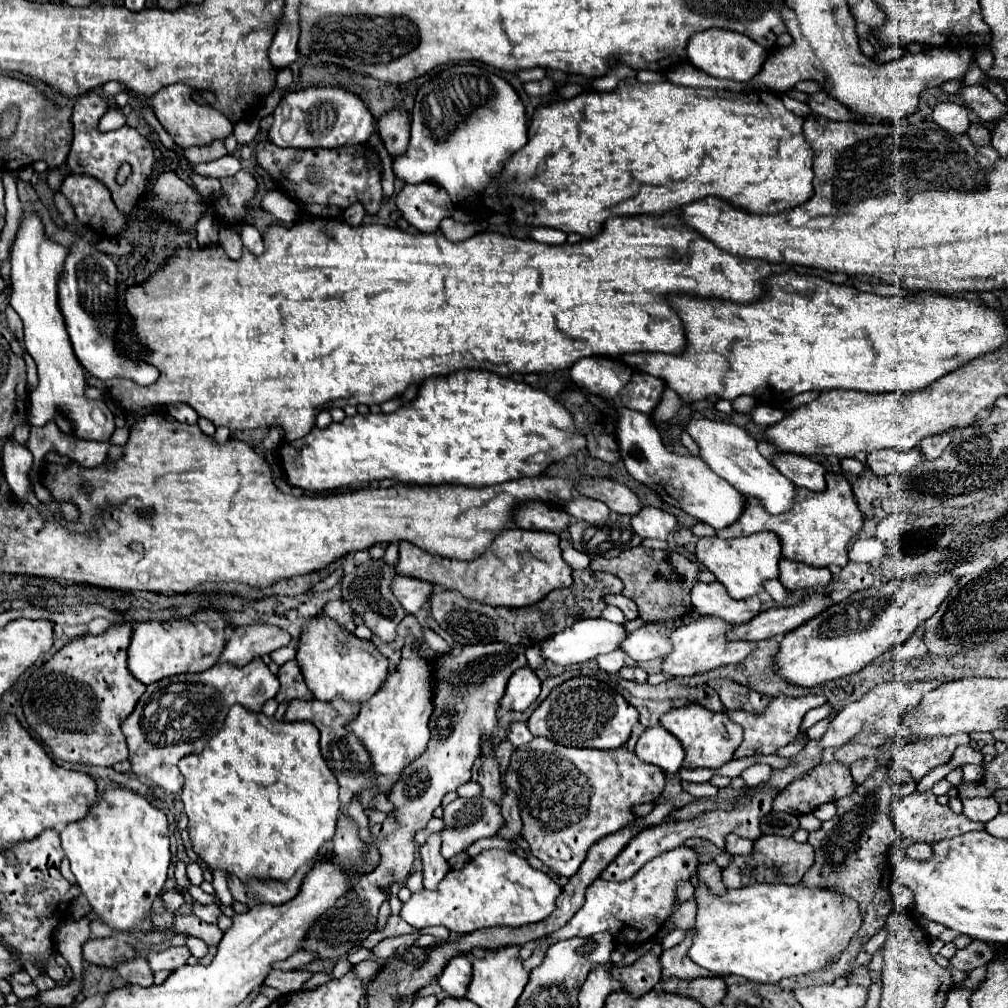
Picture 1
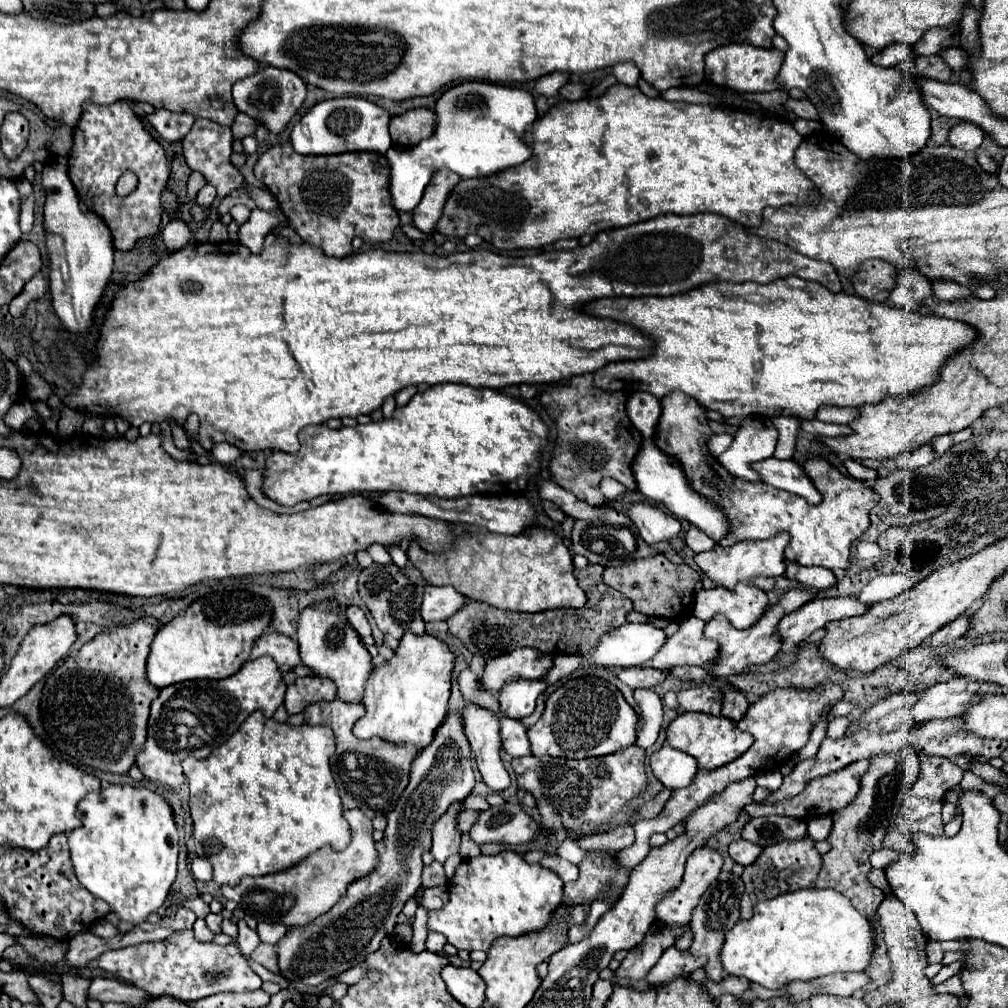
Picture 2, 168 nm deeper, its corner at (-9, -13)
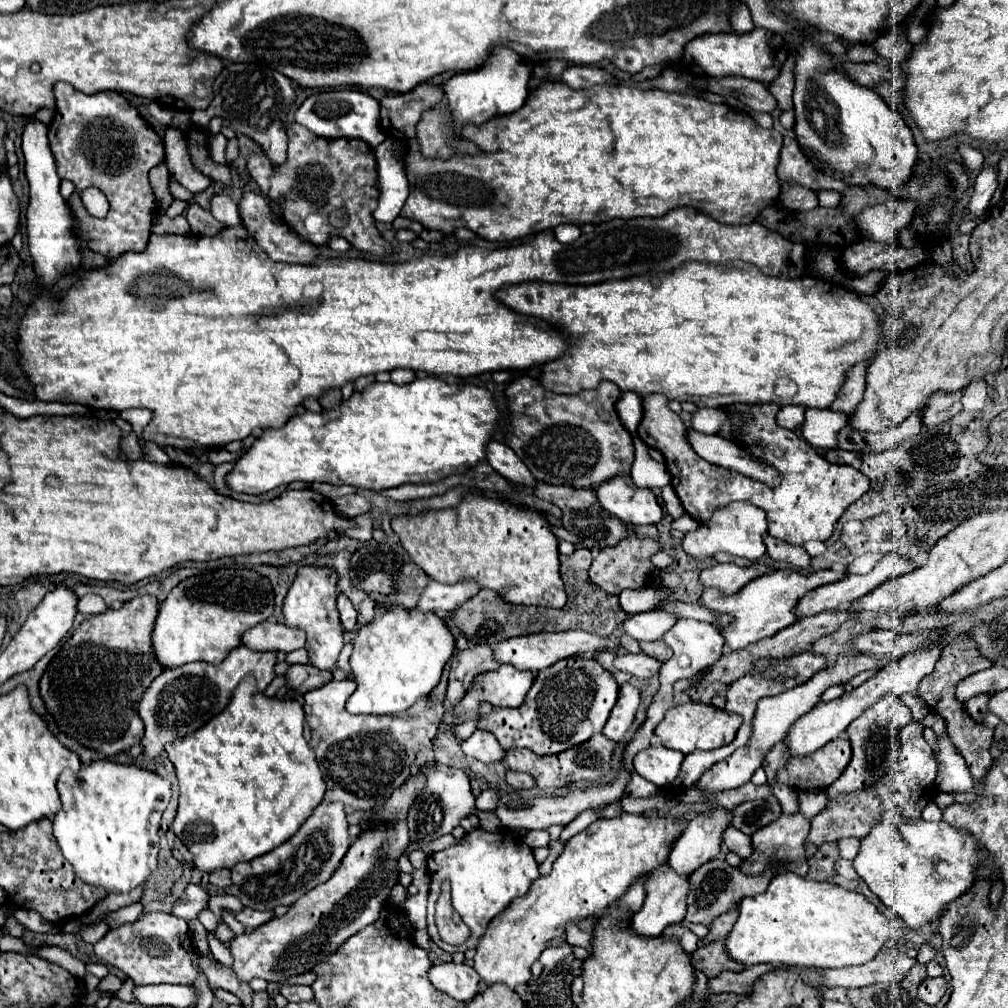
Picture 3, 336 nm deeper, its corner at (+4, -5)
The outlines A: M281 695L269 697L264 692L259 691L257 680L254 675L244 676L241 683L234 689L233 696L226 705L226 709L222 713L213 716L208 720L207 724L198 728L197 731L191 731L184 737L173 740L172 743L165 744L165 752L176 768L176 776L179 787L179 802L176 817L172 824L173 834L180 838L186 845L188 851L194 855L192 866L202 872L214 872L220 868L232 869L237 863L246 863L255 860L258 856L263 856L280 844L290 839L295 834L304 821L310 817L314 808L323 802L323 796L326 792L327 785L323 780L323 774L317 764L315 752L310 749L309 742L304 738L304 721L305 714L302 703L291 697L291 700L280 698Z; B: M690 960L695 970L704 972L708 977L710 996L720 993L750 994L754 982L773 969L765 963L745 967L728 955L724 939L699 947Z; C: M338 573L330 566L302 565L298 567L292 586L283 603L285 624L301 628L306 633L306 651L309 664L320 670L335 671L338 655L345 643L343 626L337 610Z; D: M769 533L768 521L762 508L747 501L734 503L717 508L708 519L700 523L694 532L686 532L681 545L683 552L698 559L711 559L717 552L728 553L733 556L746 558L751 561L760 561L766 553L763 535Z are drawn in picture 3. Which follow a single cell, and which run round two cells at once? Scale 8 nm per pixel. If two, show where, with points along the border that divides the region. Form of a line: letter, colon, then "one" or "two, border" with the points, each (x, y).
A: one
B: two, border (745, 967), (739, 971), (724, 969), (718, 975), (714, 975), (709, 979)
C: one
D: one

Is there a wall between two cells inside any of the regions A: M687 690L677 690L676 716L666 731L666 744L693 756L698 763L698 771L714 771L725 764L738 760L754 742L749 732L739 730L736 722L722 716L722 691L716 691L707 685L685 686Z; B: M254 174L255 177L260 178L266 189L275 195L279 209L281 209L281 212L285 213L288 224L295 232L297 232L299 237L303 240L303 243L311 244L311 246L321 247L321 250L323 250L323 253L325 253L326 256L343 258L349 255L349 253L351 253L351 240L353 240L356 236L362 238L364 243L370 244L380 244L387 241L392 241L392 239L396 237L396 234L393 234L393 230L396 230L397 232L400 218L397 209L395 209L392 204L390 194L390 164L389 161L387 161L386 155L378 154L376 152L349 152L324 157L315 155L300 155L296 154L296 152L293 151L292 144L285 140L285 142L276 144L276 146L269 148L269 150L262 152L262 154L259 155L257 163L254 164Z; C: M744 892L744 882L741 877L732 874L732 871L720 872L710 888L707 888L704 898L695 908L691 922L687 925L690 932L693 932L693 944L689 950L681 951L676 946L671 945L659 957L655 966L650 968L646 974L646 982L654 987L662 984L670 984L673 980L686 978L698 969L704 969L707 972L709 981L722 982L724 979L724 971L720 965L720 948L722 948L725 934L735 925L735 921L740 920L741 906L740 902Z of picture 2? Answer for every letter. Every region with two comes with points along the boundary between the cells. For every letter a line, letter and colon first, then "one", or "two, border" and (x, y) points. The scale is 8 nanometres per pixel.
A: two, border (678, 713), (700, 711), (721, 716)
B: one
C: two, border (689, 950), (693, 957), (701, 957), (704, 960), (704, 968)

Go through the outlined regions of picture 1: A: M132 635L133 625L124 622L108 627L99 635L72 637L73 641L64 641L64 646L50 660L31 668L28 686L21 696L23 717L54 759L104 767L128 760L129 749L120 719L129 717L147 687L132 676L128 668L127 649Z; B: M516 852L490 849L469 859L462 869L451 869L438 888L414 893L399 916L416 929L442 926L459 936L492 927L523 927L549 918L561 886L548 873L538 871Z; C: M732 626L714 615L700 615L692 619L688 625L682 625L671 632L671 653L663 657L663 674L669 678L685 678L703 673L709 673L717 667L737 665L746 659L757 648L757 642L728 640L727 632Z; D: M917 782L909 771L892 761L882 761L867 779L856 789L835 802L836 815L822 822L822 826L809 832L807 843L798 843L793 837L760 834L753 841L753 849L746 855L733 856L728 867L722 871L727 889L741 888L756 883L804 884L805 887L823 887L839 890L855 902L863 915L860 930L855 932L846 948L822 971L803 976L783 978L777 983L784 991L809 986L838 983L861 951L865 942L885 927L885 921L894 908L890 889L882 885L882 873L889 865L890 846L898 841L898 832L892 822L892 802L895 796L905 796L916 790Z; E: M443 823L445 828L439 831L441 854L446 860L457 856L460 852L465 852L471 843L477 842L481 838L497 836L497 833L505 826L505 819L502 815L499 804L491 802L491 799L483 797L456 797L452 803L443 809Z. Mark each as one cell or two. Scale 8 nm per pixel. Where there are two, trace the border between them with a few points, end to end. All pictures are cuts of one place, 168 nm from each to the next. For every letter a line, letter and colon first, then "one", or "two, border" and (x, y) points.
A: one
B: one
C: one
D: two, border (807, 841), (814, 851), (814, 857), (812, 864), (805, 871), (801, 881)
E: one

